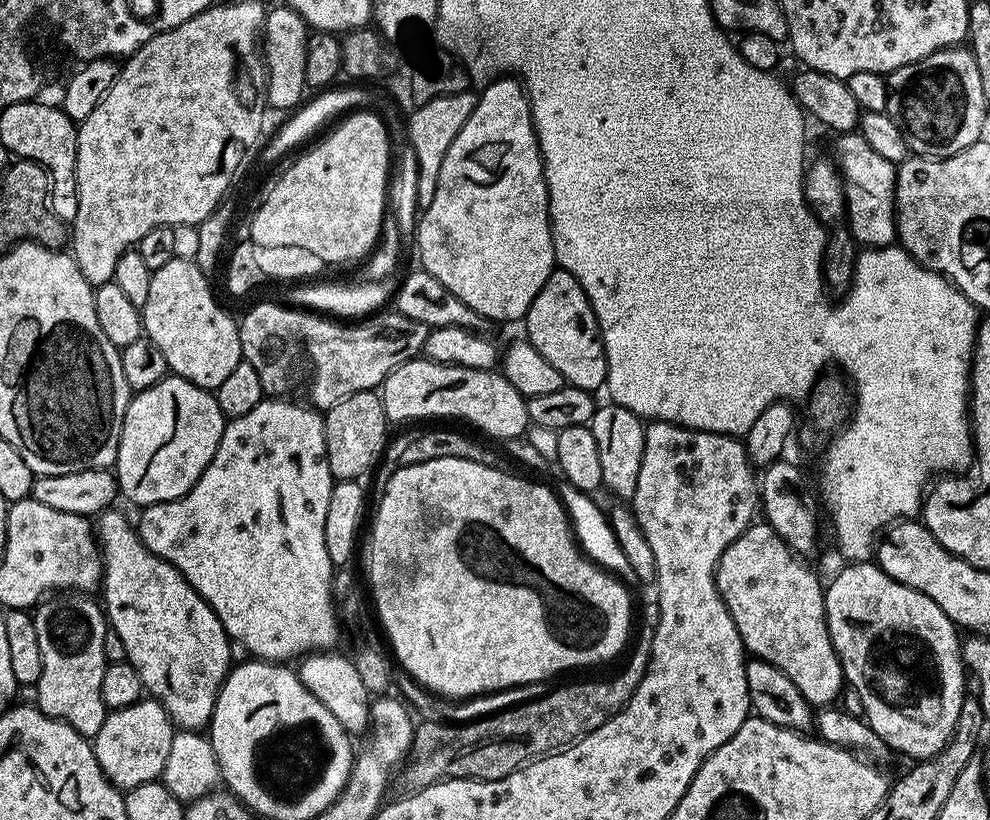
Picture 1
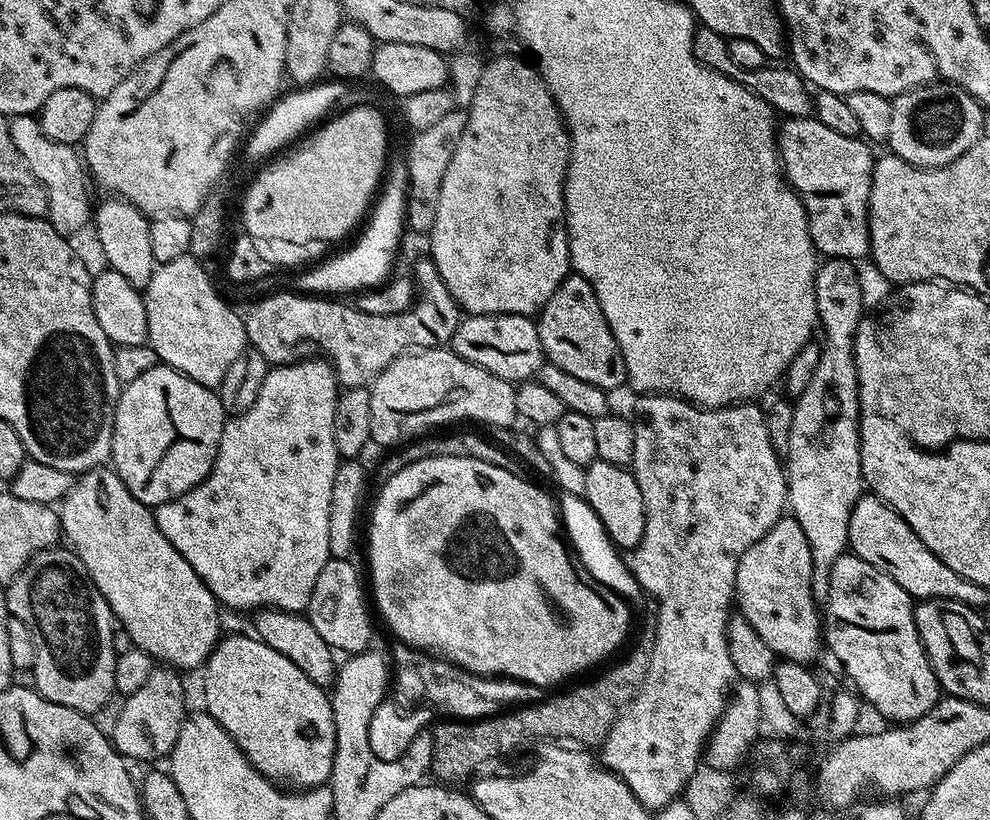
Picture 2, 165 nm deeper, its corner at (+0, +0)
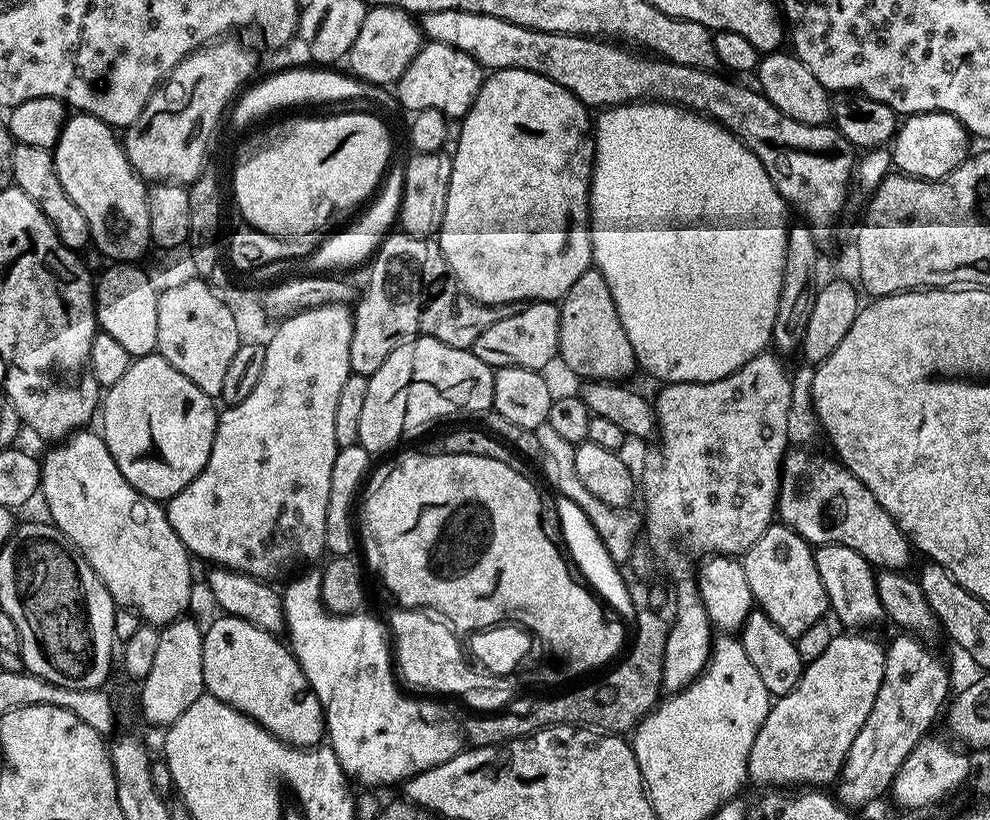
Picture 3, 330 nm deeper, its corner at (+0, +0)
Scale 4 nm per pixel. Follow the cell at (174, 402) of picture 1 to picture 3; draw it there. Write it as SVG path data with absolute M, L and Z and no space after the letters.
M153 354L151 356L135 357L132 365L126 370L126 374L122 374L122 378L118 378L118 382L114 382L114 386L103 393L102 411L98 416L98 420L101 420L101 422L104 423L102 435L106 442L106 446L114 458L118 470L122 470L126 482L130 482L130 486L134 486L134 490L138 490L143 496L148 496L157 502L167 502L171 500L172 497L178 495L187 484L194 482L194 478L206 466L206 458L210 458L210 450L214 446L218 408L215 408L212 404L215 404L213 397L207 396L202 390L198 390L198 386L194 386L194 382L190 382L190 378L186 378L186 374L174 370L174 366L170 366L170 362L166 362L164 356Z

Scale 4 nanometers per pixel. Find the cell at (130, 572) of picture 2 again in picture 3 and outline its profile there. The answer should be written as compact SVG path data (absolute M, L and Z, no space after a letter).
M81 430L59 441L42 456L40 465L40 491L48 503L51 523L68 543L86 558L98 574L112 599L122 608L133 608L141 621L163 626L181 619L192 600L192 564L187 546L170 526L168 513L157 501L143 496L118 470L103 435L99 431Z

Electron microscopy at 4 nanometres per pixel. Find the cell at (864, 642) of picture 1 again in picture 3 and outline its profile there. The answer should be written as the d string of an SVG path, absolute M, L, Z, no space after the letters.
M822 544L815 549L818 574L822 578L822 586L826 586L826 594L831 615L836 615L848 630L868 630L871 624L885 619L882 602L876 593L876 577L866 558L850 546L841 544Z

